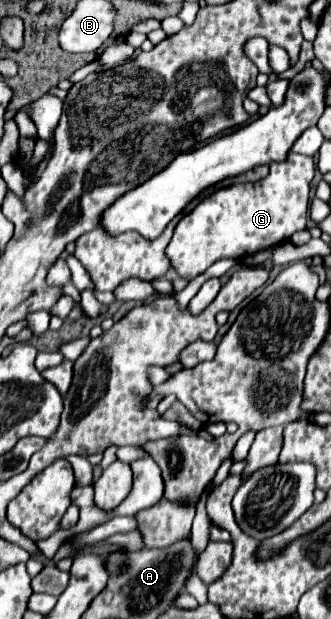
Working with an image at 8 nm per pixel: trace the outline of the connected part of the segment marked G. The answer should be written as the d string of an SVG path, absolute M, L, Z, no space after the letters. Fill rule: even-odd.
M291 152L287 160L283 160L281 164L271 164L271 172L265 180L261 180L261 184L235 184L229 188L221 188L209 198L205 198L199 206L195 206L193 212L181 218L167 246L167 258L175 268L175 272L185 280L193 280L221 258L245 258L249 254L273 248L289 240L295 232L305 230L309 212L309 182L313 174L315 174L313 158L297 156Z

